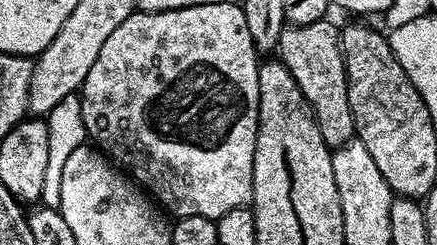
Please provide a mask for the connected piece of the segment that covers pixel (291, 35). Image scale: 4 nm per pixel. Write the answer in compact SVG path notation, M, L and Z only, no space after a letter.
M325 17L310 25L285 26L278 48L278 59L286 65L286 69L290 69L294 81L298 81L298 89L302 89L306 101L316 114L316 124L326 145L339 149L353 142L356 118L350 109L348 74L344 68L344 53L340 49L341 28L335 27L330 20Z

